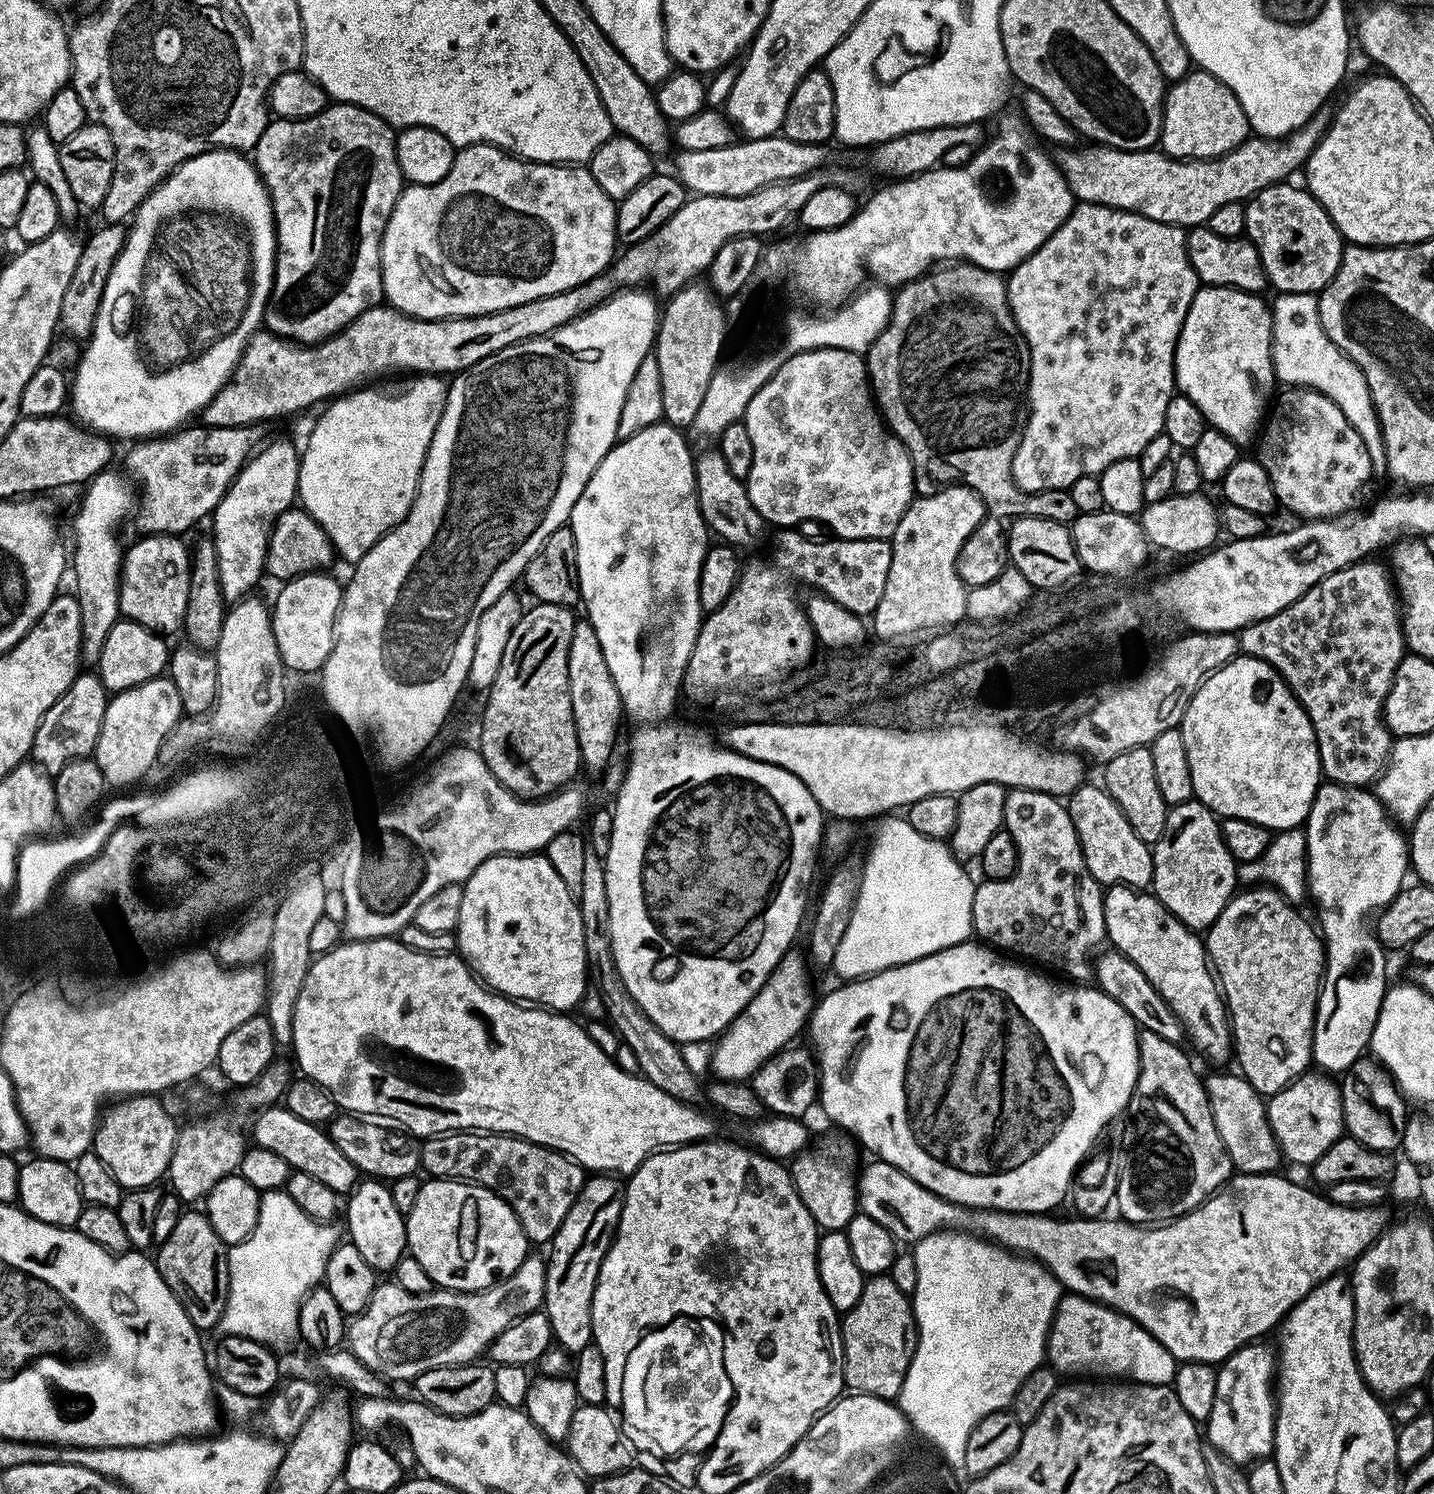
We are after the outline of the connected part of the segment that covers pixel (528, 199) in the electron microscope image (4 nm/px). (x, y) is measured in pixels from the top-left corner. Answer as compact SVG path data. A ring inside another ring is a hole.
M470 144L461 147L456 153L456 157L446 174L446 178L442 178L433 184L413 184L405 187L404 191L400 193L398 202L386 222L384 233L382 234L382 242L380 243L380 277L382 278L383 299L386 301L387 307L396 308L399 312L407 314L407 316L422 318L423 320L448 320L452 316L485 316L491 312L506 310L510 306L522 306L526 302L534 302L534 298L546 298L550 294L562 294L562 290L570 290L574 286L578 286L582 282L586 282L590 278L600 275L601 272L607 269L608 265L612 263L614 257L617 255L616 206L617 201L610 199L606 194L606 190L602 190L602 186L598 186L598 182L594 182L594 174L587 167L574 164L537 164L533 161L522 160L518 156L513 156L512 153L506 152L502 148L495 148L493 144Z

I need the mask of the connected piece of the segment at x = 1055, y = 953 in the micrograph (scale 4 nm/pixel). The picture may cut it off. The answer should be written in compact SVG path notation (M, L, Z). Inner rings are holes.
M1013 788L1006 798L1004 828L1016 844L1016 868L1007 880L985 879L984 884L976 884L972 907L975 935L1001 953L1049 964L1065 972L1069 981L1091 981L1094 957L1106 940L1104 892L1086 870L1067 807L1050 794Z

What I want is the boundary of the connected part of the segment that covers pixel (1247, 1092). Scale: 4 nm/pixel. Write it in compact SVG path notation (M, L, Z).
M1220 1070L1217 1076L1203 1081L1204 1089L1210 1102L1210 1110L1214 1114L1214 1126L1218 1130L1218 1138L1222 1138L1222 1146L1230 1158L1233 1169L1237 1173L1249 1176L1263 1176L1277 1171L1282 1164L1280 1147L1270 1130L1268 1110L1265 1097L1250 1086L1243 1075L1235 1071Z

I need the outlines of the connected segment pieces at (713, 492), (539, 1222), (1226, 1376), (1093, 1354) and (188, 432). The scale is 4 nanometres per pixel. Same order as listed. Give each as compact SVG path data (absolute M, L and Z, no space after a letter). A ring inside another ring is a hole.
M708 448L695 457L696 462L696 497L700 503L702 518L709 529L716 532L723 543L737 549L752 548L764 536L766 521L754 510L748 497L745 481L734 478L726 466L726 458L715 448Z
M479 1130L446 1132L427 1137L420 1145L420 1168L428 1171L427 1175L432 1178L463 1180L480 1184L483 1188L492 1189L493 1192L499 1192L503 1200L514 1210L522 1230L528 1235L533 1245L547 1245L556 1237L566 1214L570 1214L573 1200L578 1198L586 1179L585 1169L565 1156L563 1152L543 1148L541 1144L532 1144L529 1140L522 1140L518 1136L485 1134Z
M1260 1342L1245 1344L1219 1365L1214 1410L1210 1410L1206 1421L1207 1443L1241 1466L1251 1465L1273 1455L1276 1425L1274 1377L1278 1371L1278 1360L1273 1349L1271 1352L1262 1345Z
M1071 1294L1061 1295L1056 1307L1046 1360L1064 1378L1119 1378L1137 1384L1171 1385L1178 1367L1178 1361L1137 1320Z
M185 426L167 436L145 438L129 447L132 449L123 467L139 489L134 521L141 533L184 534L199 520L207 521L218 502L222 502L236 475L244 468L244 461L257 451L261 443L261 429L256 426L192 427Z

